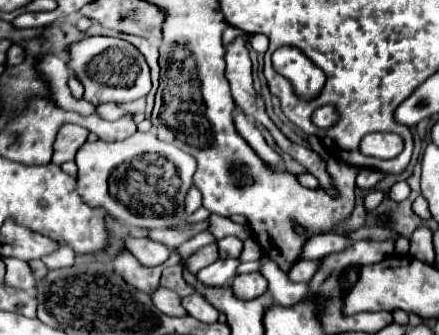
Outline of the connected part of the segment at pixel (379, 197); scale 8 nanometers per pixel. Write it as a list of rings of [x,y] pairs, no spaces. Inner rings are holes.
[[[374,190],[364,197],[364,206],[367,212],[374,210],[384,200],[384,194],[379,190]]]

